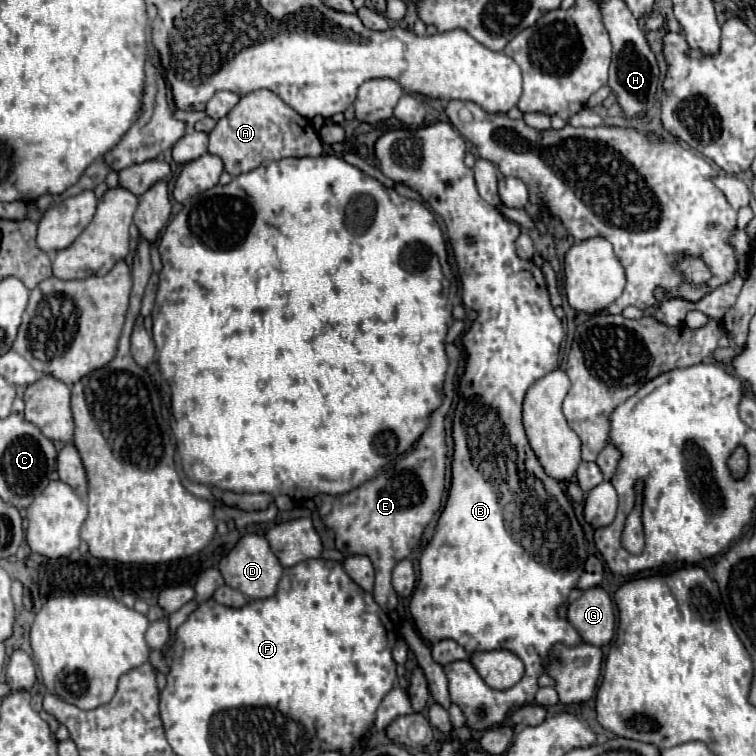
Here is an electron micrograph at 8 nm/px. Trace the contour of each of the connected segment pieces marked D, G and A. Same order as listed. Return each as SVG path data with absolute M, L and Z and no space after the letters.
M247 533L243 535L237 545L219 561L219 571L223 573L223 579L227 585L231 585L233 589L239 589L241 593L245 593L251 599L265 599L271 597L277 589L279 577L283 573L283 567L279 565L277 557L273 555L273 551L269 549L269 543L263 535L255 535L255 533Z
M601 587L583 591L567 609L567 621L585 643L595 647L610 644L615 636L614 604Z
M259 89L243 95L231 113L217 121L215 129L209 133L209 153L221 157L225 171L235 177L249 173L261 165L263 159L273 161L279 157L317 157L323 153L323 147L309 119L297 115L275 93Z

